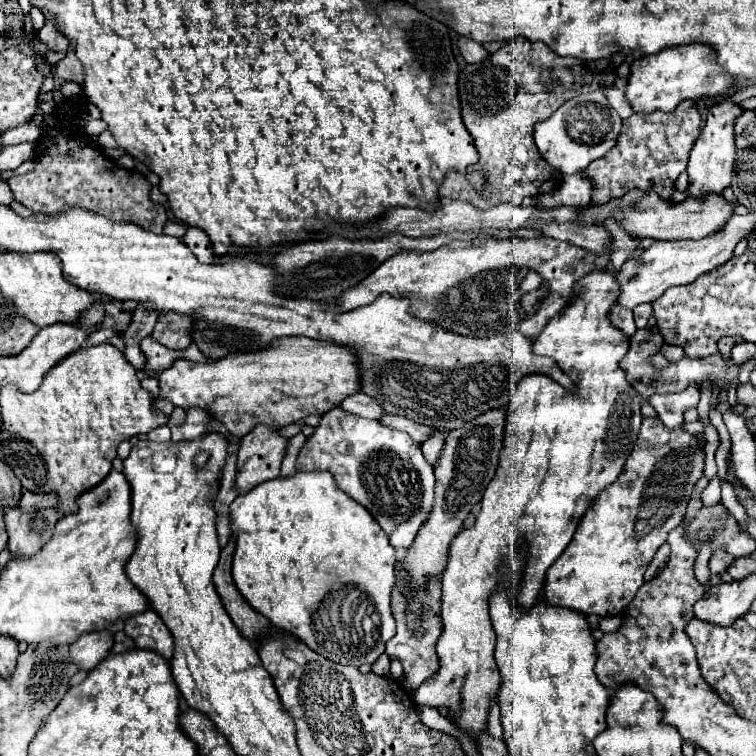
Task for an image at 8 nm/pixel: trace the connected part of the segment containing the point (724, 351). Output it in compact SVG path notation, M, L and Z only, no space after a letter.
M724 336L720 338L717 343L719 352L725 359L730 358L732 347L736 345L736 343L740 343L740 341L743 341L743 339L735 336Z

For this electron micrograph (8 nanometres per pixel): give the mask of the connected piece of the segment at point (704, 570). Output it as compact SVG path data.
M704 545L696 557L696 565L694 565L694 573L696 573L696 579L702 583L702 585L710 585L710 569L708 569L708 559L710 559L710 545Z

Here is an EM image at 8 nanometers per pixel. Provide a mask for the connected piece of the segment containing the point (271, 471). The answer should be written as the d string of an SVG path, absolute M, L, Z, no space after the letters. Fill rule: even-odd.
M258 425L240 439L234 489L238 493L248 493L256 485L276 479L280 475L280 463L284 455L286 439L278 433L278 429Z

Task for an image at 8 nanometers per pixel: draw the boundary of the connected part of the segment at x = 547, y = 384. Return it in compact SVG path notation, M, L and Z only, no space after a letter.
M596 269L582 277L578 283L586 283L560 315L552 317L542 333L534 339L532 351L536 355L554 357L559 367L576 385L576 391L568 391L550 377L541 374L527 375L516 387L514 399L507 407L507 419L503 448L499 456L494 479L488 483L482 497L482 511L476 525L462 529L452 541L450 561L442 573L442 635L436 643L438 671L416 689L416 703L434 709L446 709L450 721L464 731L470 739L488 727L488 709L500 689L500 673L494 661L494 629L488 615L488 599L496 593L500 583L502 559L512 557L518 541L526 543L528 561L522 571L522 585L518 589L518 603L522 607L534 607L544 585L546 569L562 555L572 541L572 535L592 507L592 501L612 485L624 469L624 463L640 433L640 399L638 393L626 381L626 373L620 367L622 357L630 349L630 337L624 335L610 321L610 311L618 303L620 285L612 273Z

